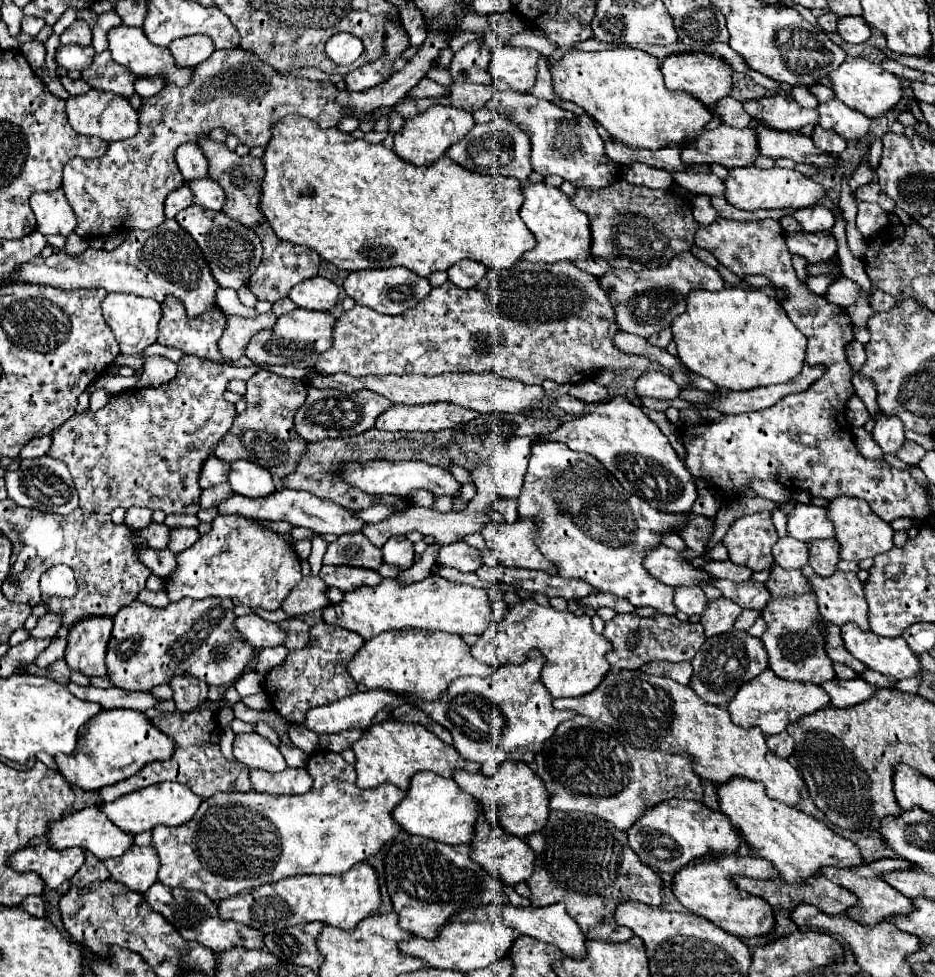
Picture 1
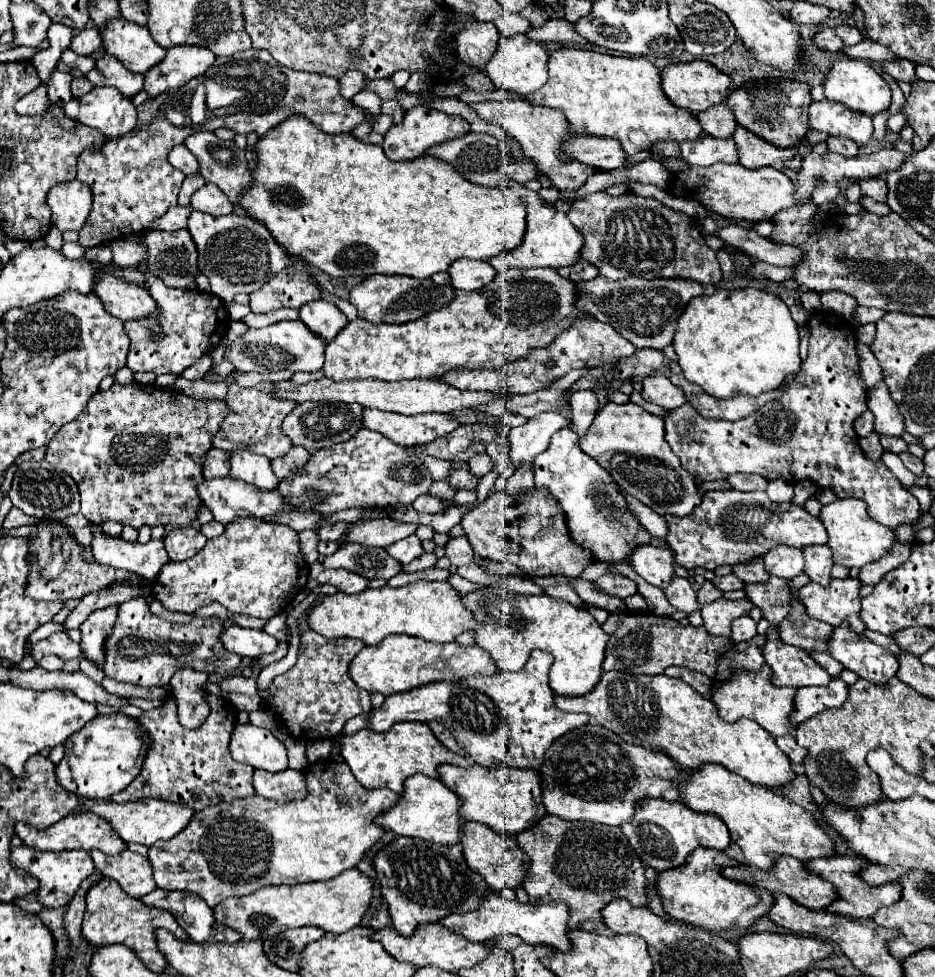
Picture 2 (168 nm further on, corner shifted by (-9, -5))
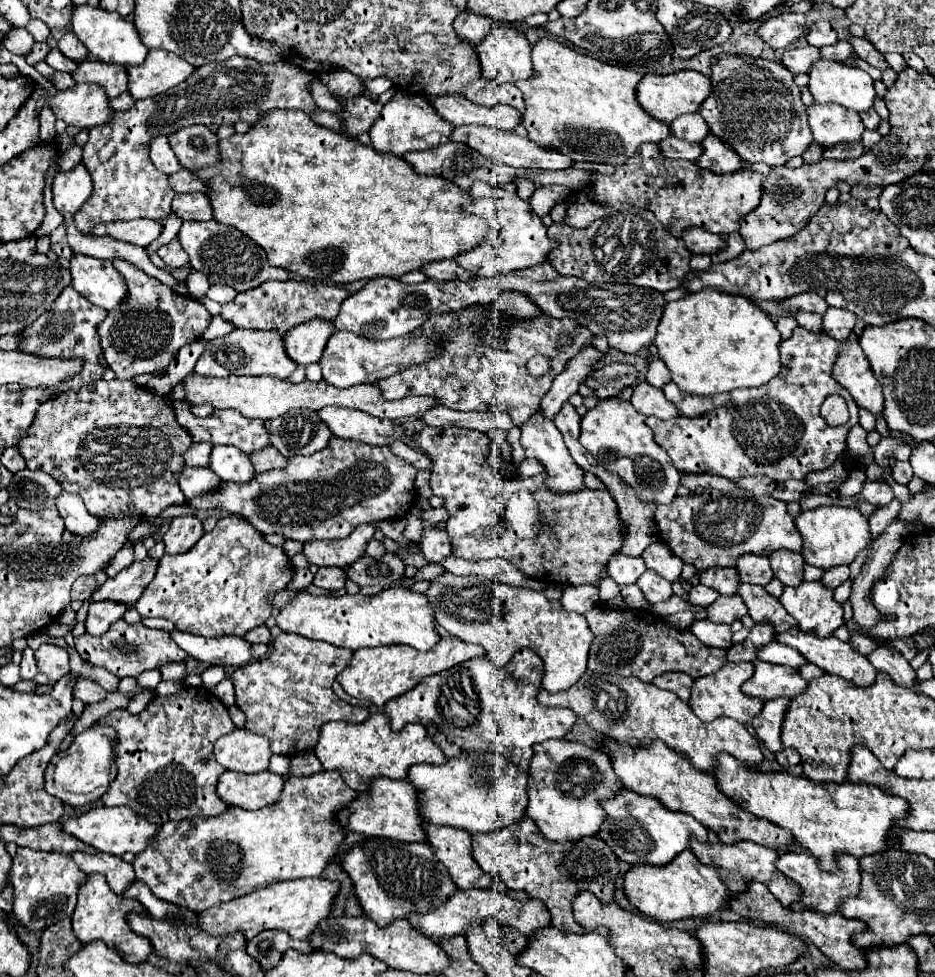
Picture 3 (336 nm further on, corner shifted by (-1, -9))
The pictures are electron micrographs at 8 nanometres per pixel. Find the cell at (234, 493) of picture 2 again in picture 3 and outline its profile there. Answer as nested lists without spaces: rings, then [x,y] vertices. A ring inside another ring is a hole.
[[[185,466],[179,474],[179,488],[187,500],[193,500],[205,494],[213,494],[213,490],[219,490],[221,482],[223,480],[209,468]]]

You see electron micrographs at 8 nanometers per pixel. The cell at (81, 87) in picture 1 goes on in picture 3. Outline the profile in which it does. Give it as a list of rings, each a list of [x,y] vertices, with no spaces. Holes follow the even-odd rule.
[[[55,72],[55,74],[51,76],[51,82],[57,86],[57,90],[69,90],[71,86],[75,86],[73,76],[67,74],[67,72]]]

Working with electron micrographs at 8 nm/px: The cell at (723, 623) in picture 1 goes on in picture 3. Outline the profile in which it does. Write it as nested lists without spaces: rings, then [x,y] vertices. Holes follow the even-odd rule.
[[[719,596],[707,608],[707,620],[717,624],[733,624],[743,616],[747,616],[747,606],[739,596]]]

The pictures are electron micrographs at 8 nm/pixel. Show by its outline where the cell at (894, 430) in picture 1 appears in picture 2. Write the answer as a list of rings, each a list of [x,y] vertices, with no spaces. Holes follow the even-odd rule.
[[[879,382],[875,388],[867,390],[867,408],[875,416],[875,430],[887,436],[899,436],[903,428],[903,418],[897,404],[893,402],[885,382]]]

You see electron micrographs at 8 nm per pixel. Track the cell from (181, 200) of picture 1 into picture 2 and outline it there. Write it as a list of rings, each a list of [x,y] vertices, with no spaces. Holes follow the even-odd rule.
[[[173,206],[171,210],[167,210],[161,218],[153,220],[149,230],[163,230],[163,232],[177,232],[183,230],[187,226],[187,218],[191,214],[191,208],[183,208],[183,206]]]

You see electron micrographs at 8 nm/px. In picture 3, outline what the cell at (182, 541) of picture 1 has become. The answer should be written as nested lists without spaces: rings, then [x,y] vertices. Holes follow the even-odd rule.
[[[179,516],[173,518],[167,532],[163,534],[165,554],[183,554],[189,552],[199,538],[203,536],[203,524],[195,516]]]

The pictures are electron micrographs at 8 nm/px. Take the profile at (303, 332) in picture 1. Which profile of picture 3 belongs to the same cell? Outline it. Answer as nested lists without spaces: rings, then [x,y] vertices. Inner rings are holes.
[[[237,328],[227,336],[215,338],[209,348],[205,348],[203,356],[195,364],[195,374],[201,376],[229,376],[229,374],[243,374],[243,376],[275,376],[285,380],[297,370],[297,362],[287,358],[283,336],[277,330],[247,330]]]

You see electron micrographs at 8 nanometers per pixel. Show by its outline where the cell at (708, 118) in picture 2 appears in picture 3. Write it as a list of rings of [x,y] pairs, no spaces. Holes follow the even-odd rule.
[[[699,112],[679,116],[675,122],[671,122],[671,128],[677,138],[683,138],[687,142],[703,142],[703,138],[709,134],[709,126],[703,122],[703,116]]]

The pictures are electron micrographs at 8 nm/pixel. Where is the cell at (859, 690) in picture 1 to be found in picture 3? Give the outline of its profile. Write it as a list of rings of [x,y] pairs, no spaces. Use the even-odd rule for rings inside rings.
[[[773,698],[771,702],[765,702],[763,712],[759,716],[755,716],[755,720],[753,720],[757,738],[763,740],[767,750],[771,750],[771,752],[783,750],[783,748],[779,748],[779,734],[781,734],[785,710],[789,704],[791,704],[789,698]]]

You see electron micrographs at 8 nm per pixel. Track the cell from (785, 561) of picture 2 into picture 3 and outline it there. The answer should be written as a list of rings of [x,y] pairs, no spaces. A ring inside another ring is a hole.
[[[743,554],[737,562],[737,572],[741,576],[741,582],[747,584],[759,584],[765,586],[773,580],[771,560],[767,556],[755,556],[755,554]]]

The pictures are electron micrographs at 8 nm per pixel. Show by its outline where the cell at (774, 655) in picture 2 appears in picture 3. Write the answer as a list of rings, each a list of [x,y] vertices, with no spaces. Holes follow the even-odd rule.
[[[755,660],[755,674],[741,686],[741,690],[749,696],[773,700],[779,696],[795,698],[807,690],[807,680],[801,678],[801,674],[795,668],[771,664],[771,662],[759,662]]]

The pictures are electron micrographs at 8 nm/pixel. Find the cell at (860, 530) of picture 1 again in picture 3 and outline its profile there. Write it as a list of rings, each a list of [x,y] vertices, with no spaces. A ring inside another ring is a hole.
[[[819,506],[807,512],[801,512],[795,518],[795,526],[803,536],[803,558],[807,564],[829,570],[835,566],[849,566],[857,554],[867,548],[871,542],[869,522],[865,516],[861,516],[855,508],[839,508],[839,506]]]

